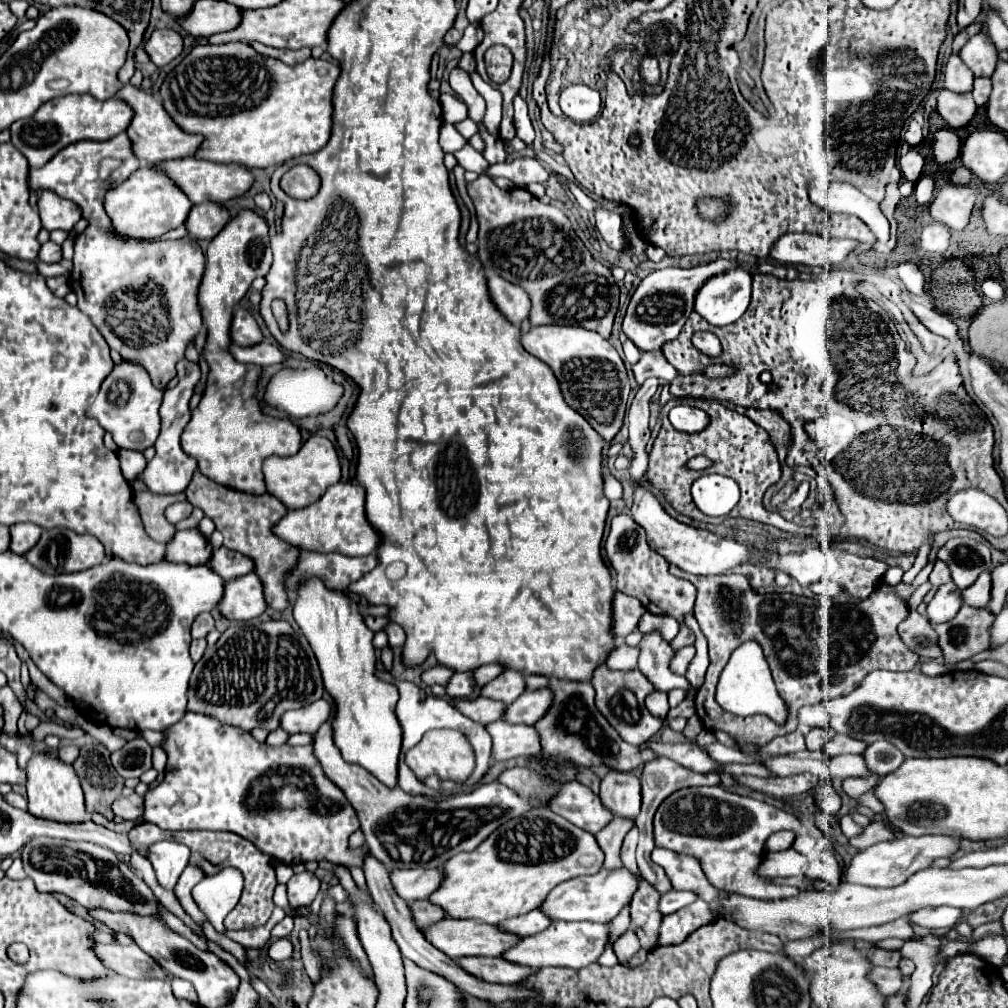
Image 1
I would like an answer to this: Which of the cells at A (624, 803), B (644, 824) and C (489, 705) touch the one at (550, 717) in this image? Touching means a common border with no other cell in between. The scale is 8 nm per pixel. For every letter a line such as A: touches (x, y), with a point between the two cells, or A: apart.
A: touches (618, 770)
B: touches (648, 760)
C: apart

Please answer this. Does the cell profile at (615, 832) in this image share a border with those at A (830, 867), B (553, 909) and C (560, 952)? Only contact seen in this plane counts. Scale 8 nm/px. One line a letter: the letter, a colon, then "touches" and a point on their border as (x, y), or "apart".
A: apart
B: touches (612, 869)
C: apart

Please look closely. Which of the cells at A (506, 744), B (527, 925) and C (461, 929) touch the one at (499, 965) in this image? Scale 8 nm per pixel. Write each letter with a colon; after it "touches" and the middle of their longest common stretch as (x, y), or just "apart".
A: apart
B: apart
C: touches (477, 955)

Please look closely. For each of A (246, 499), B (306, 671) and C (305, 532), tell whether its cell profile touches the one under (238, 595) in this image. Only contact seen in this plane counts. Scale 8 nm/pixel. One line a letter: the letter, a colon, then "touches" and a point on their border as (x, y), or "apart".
A: touches (262, 589)
B: touches (244, 621)
C: apart

